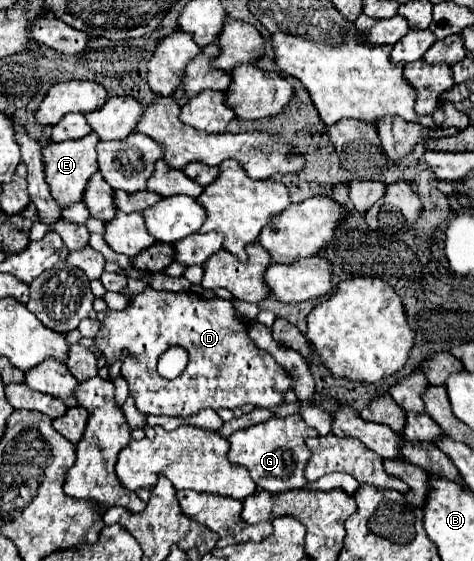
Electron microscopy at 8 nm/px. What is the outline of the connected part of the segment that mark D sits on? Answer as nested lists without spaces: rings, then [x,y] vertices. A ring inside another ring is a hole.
[[[147,288],[141,294],[131,296],[129,290],[121,290],[129,296],[129,306],[123,312],[107,310],[103,328],[95,336],[97,348],[105,354],[107,364],[121,360],[121,376],[129,384],[129,392],[135,396],[135,406],[143,414],[165,414],[165,416],[191,416],[201,408],[241,408],[245,404],[275,408],[283,402],[287,390],[293,388],[295,378],[275,362],[271,354],[257,348],[249,338],[247,324],[235,316],[233,304],[223,298],[201,298],[191,291],[171,292]],[[169,346],[183,346],[189,352],[189,364],[185,372],[175,380],[165,380],[157,374],[157,356]],[[121,350],[129,350],[127,356],[121,356]]]

